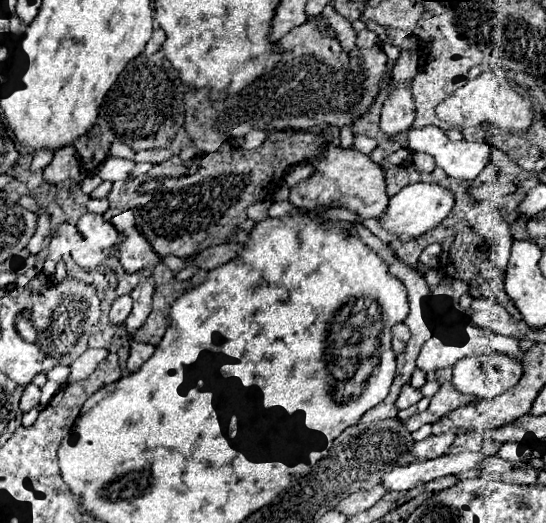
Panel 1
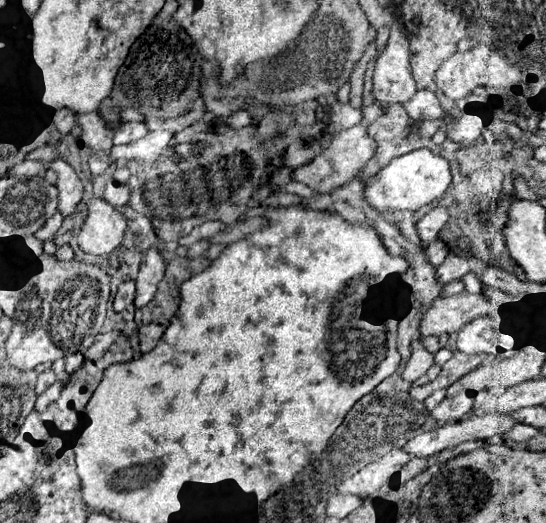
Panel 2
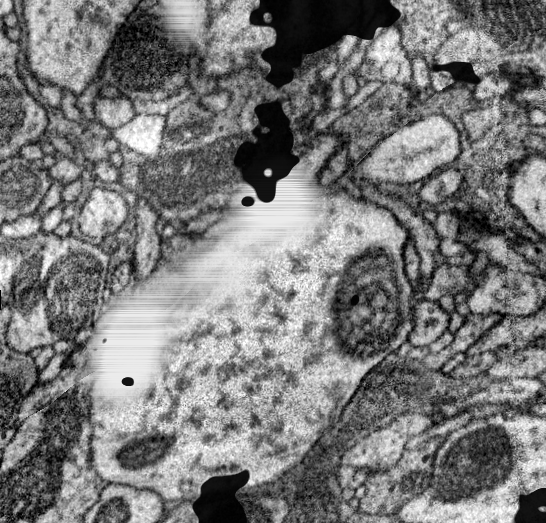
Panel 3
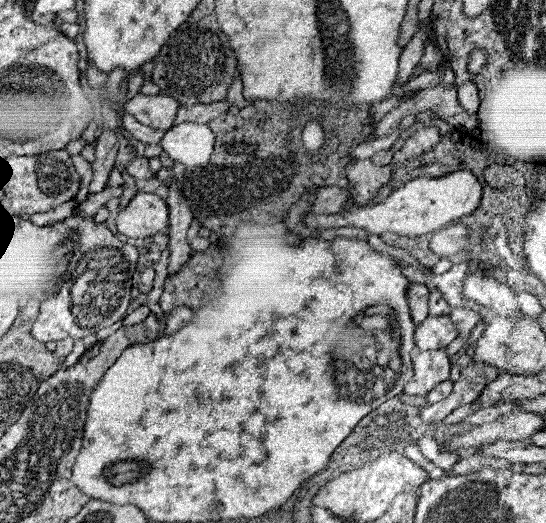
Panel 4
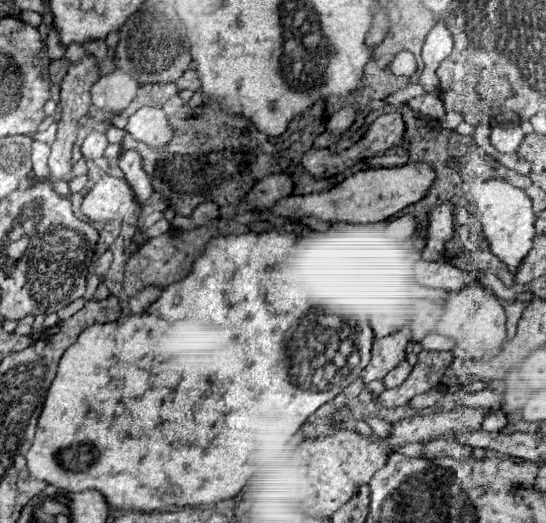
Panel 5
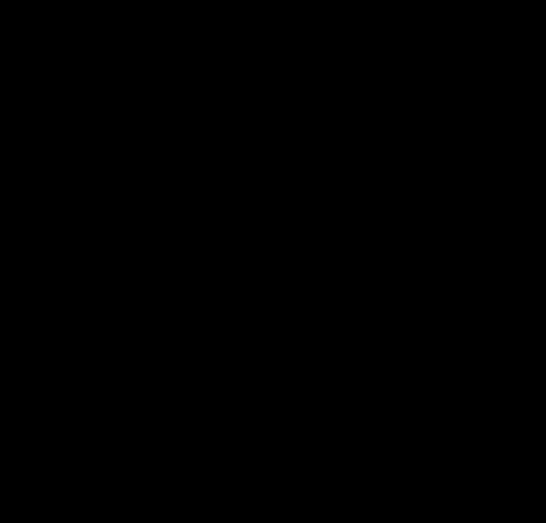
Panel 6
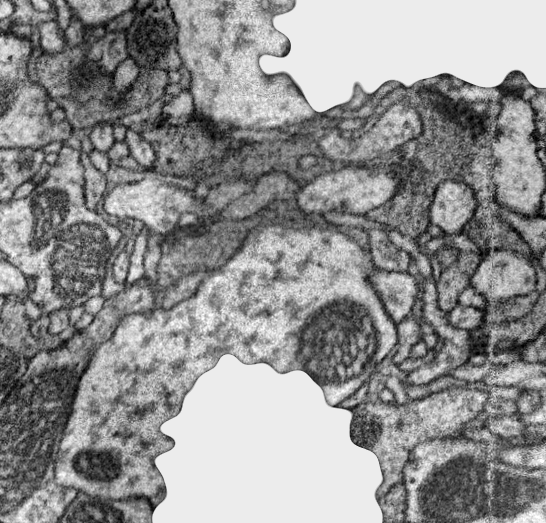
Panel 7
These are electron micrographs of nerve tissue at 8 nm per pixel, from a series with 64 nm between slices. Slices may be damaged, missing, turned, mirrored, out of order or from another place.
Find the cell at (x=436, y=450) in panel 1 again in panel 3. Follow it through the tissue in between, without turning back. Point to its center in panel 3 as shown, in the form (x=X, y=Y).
(x=473, y=367)

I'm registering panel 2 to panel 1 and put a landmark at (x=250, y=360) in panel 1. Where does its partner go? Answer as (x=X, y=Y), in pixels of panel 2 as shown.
(x=258, y=340)

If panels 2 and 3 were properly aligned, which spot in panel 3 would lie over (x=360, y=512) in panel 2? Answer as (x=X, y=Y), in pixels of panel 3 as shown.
(x=376, y=481)

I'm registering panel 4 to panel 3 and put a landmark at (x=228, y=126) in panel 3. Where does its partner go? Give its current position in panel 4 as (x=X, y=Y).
(x=270, y=145)

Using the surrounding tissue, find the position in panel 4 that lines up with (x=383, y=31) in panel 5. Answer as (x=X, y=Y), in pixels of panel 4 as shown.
(x=423, y=44)

